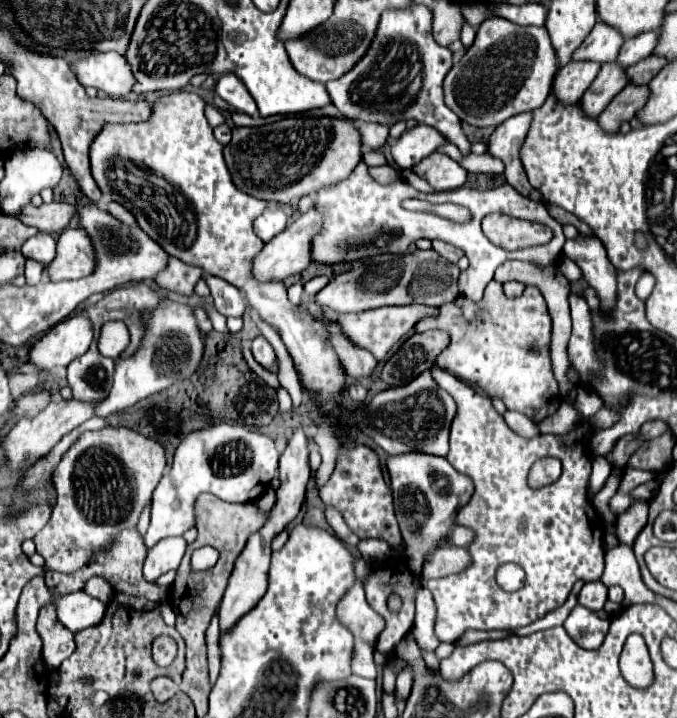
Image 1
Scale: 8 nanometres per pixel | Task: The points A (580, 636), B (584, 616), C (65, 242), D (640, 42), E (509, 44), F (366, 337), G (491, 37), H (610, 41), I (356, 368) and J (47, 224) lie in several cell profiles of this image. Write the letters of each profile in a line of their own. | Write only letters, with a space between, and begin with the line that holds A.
A B
C
D
E G
F
H
I
J

